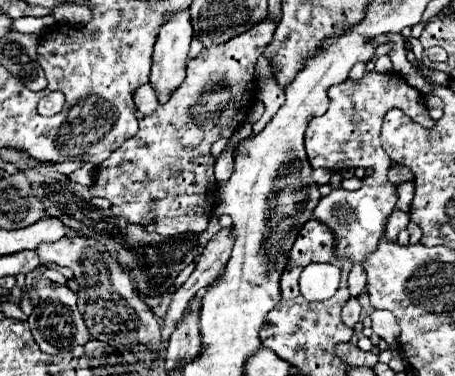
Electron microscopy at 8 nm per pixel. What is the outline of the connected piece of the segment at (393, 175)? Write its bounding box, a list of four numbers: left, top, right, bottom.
[388,165,414,185]

